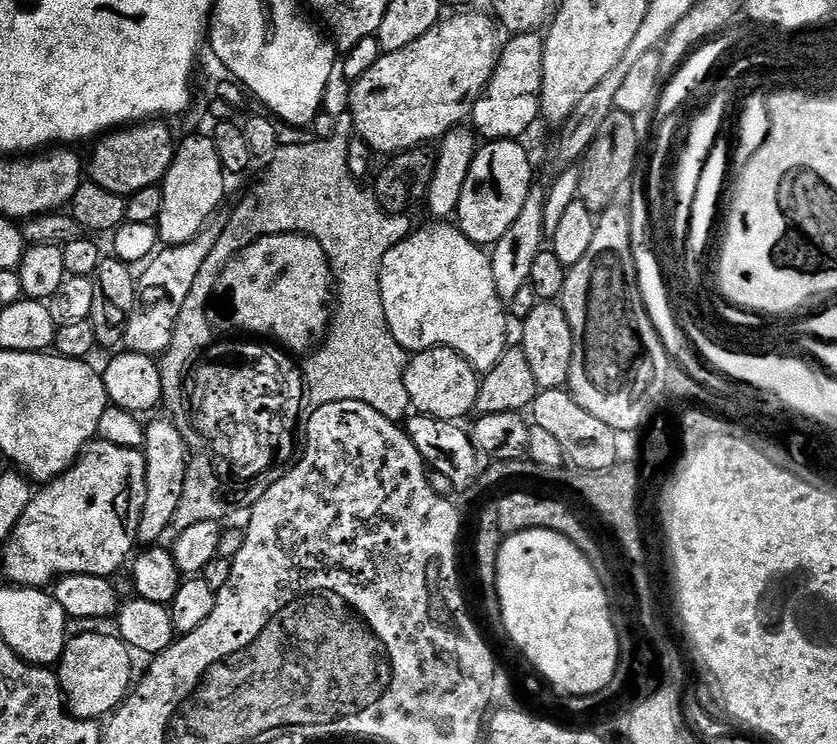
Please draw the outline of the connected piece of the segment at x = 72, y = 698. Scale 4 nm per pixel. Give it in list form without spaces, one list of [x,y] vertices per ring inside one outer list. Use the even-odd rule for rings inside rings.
[[[90,633],[69,639],[58,661],[60,691],[67,711],[77,720],[95,721],[115,713],[134,684],[132,656],[133,649],[116,634]]]

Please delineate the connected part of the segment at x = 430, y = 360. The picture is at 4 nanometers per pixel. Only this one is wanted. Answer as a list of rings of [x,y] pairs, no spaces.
[[[428,348],[409,359],[404,381],[406,394],[410,394],[412,408],[417,413],[434,419],[460,422],[463,421],[463,416],[473,415],[480,393],[481,377],[465,356],[460,356],[449,348]]]

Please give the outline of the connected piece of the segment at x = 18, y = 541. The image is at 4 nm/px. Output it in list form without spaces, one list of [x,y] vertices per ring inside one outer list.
[[[97,439],[88,445],[86,451],[81,455],[80,459],[72,465],[68,471],[63,472],[61,476],[57,476],[50,484],[45,484],[33,495],[31,502],[26,506],[25,513],[22,514],[21,520],[16,528],[9,534],[6,539],[4,548],[4,576],[9,585],[19,586],[21,588],[38,588],[43,589],[45,586],[51,585],[62,576],[106,576],[115,577],[115,572],[120,567],[129,563],[130,557],[133,555],[134,547],[137,543],[136,531],[140,525],[139,511],[132,512],[132,487],[142,486],[146,482],[146,462],[144,461],[143,451],[135,448],[123,448],[122,446],[114,446],[110,442]]]

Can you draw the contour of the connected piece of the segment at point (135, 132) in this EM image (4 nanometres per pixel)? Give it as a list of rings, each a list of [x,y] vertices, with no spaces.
[[[136,122],[131,126],[125,126],[119,130],[113,130],[97,139],[94,147],[96,153],[92,156],[92,168],[90,164],[91,183],[102,186],[102,190],[131,194],[142,190],[151,184],[159,185],[168,173],[168,167],[172,165],[172,159],[176,156],[178,147],[177,137],[172,137],[172,132],[164,122]]]

